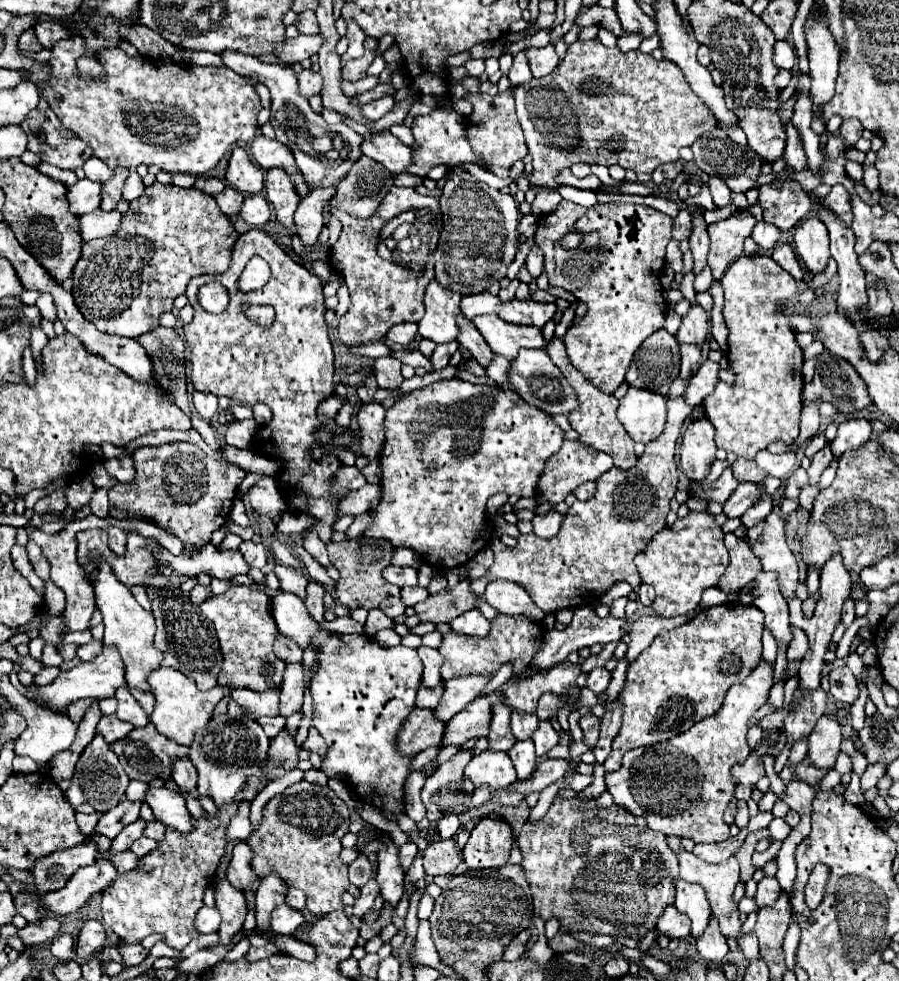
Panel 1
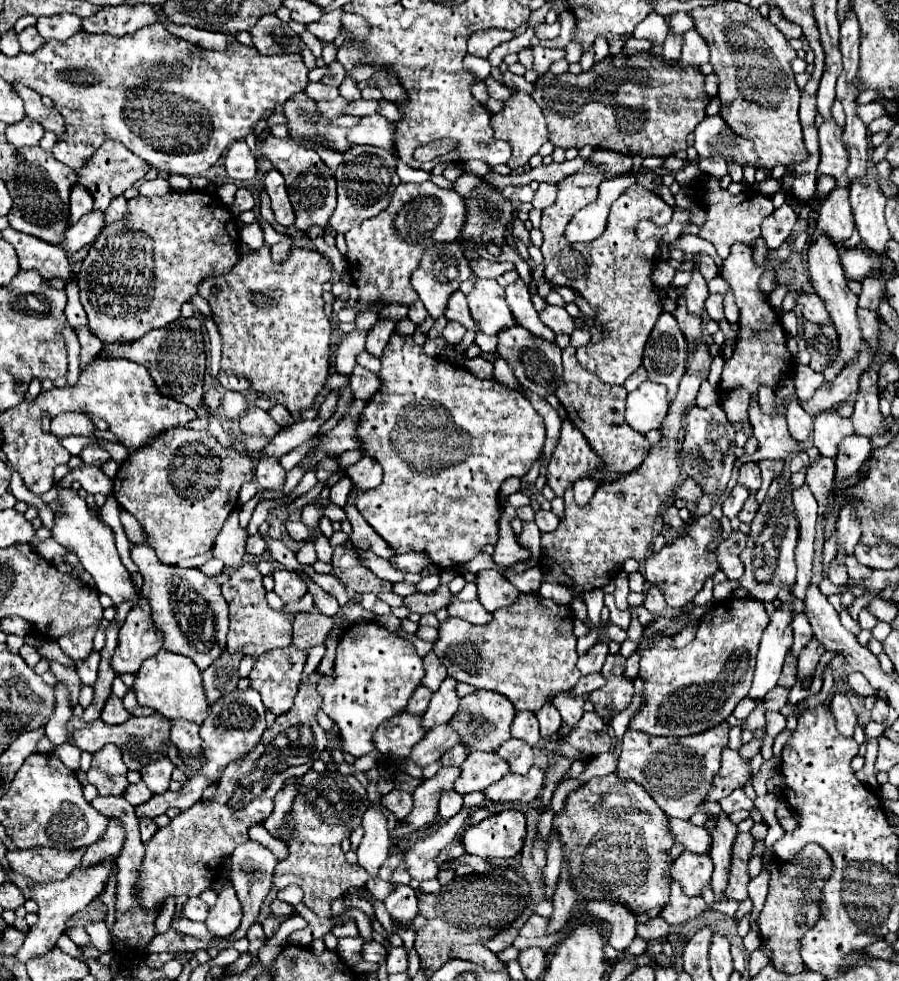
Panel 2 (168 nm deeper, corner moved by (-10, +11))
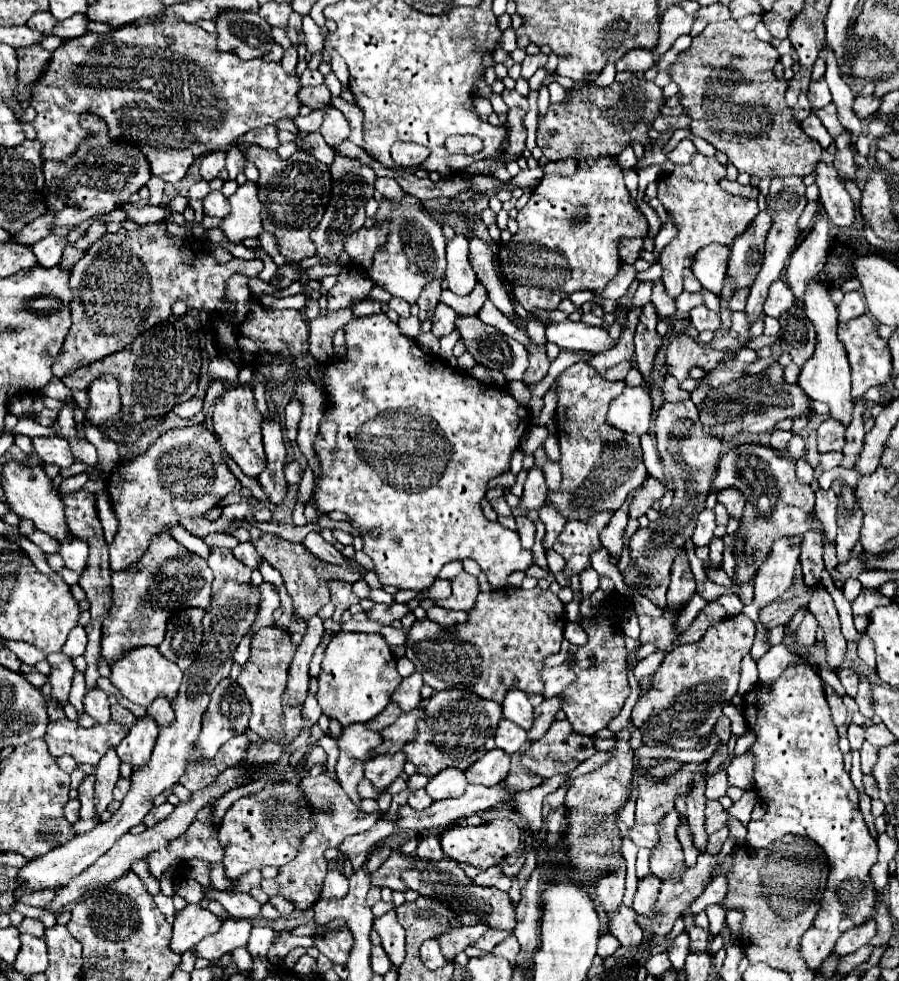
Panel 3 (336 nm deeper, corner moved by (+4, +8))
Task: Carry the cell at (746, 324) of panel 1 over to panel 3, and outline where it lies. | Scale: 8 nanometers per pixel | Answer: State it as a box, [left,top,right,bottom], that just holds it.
[691,244,729,294]

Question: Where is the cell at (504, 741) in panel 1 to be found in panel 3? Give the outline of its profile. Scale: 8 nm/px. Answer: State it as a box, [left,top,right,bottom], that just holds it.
[403,690,501,778]

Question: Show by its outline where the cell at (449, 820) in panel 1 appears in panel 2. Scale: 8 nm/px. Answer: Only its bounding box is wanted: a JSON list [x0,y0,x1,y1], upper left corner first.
[439,791,463,821]

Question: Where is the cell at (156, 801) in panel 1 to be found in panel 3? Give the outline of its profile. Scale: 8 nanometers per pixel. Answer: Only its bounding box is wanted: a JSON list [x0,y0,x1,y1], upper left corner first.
[115,716,159,768]

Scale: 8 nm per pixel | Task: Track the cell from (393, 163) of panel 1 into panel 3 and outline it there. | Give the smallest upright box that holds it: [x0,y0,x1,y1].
[319,104,349,146]

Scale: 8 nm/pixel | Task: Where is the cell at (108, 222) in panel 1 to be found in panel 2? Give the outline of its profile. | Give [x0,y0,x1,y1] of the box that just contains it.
[61,211,105,253]

